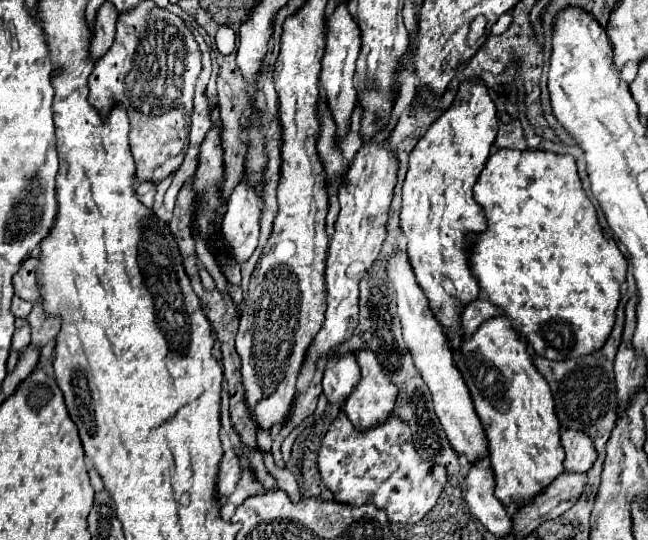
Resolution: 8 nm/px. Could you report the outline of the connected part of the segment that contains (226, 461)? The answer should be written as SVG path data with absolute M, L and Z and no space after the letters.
M227 450L223 454L221 470L219 470L219 482L217 482L219 496L231 496L235 492L239 480L241 480L243 466L241 466L241 460L237 456L239 454L235 450Z

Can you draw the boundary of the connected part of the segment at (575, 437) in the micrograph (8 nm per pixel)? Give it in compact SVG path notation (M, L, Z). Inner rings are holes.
M565 430L561 434L561 446L565 450L565 472L567 474L577 474L577 472L587 472L595 458L597 458L597 452L595 452L595 446L591 442L591 438L583 432L577 432L577 430Z

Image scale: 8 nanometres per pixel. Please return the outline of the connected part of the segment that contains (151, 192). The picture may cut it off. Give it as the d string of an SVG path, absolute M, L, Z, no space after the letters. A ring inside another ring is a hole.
M139 182L137 184L137 194L139 194L139 200L145 204L145 206L153 206L153 198L155 198L155 192L157 192L157 186L153 182Z

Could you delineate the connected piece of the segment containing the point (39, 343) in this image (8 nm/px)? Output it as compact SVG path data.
M35 302L33 312L29 314L27 322L31 326L31 346L37 346L37 348L43 348L47 342L51 342L61 328L59 318L47 318L45 316L41 302Z

